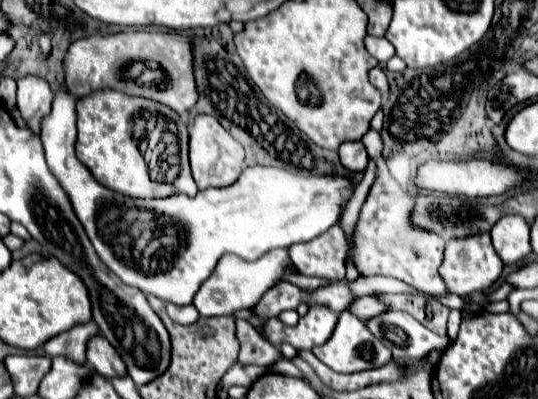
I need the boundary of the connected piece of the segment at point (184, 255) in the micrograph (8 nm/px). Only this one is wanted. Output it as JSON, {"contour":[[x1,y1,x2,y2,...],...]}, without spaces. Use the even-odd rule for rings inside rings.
{"contour":[[60,90,52,102,50,116,42,122,42,144,46,152,46,162,68,194,76,218,82,222,92,246,96,248,100,260,128,286,142,290,144,294,154,294,164,302,190,304,200,284,212,274,216,262,224,254,236,254,244,260,256,260,262,254,274,248,288,248,296,242,306,242,340,220,342,214,342,190,352,188,346,178,340,176,298,176,282,168,270,166,252,166,242,172,234,186,226,188,208,188,198,192,194,198,184,194,172,194,168,198,138,200,124,194,112,192,106,186,100,186,92,172,76,158,76,100,64,90]]}

